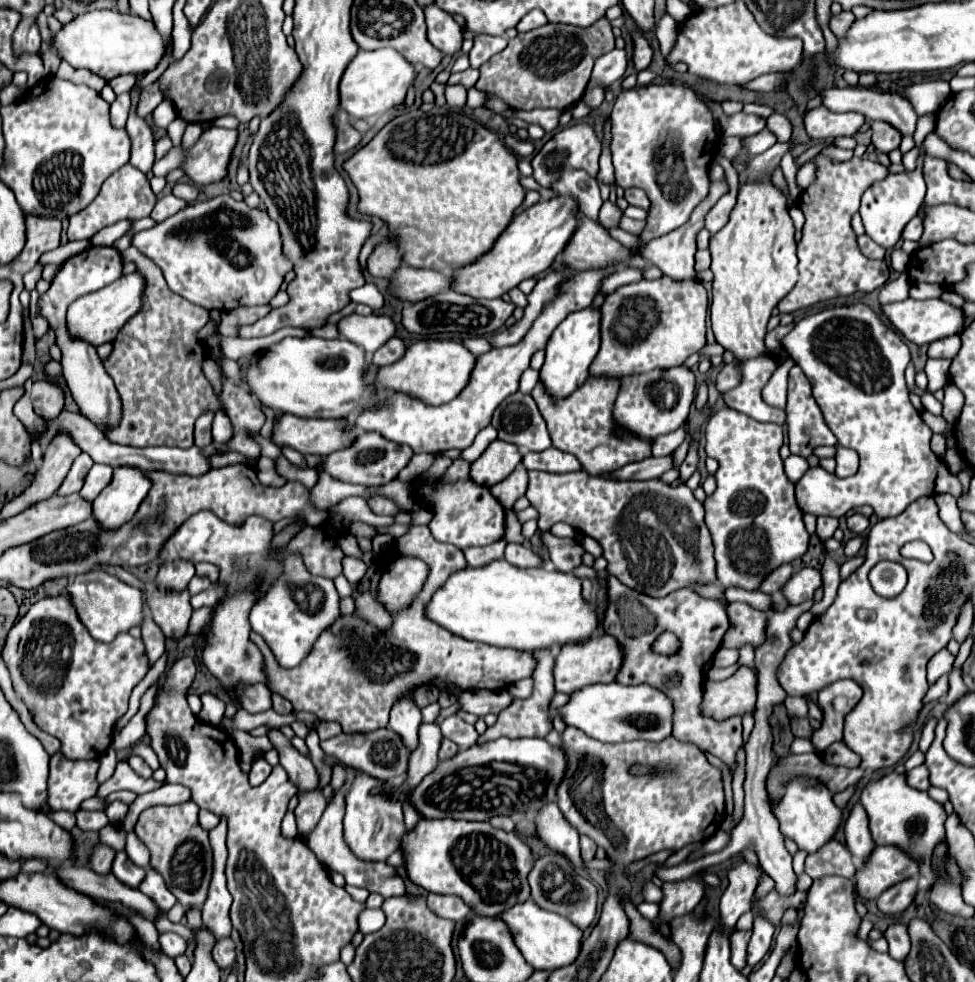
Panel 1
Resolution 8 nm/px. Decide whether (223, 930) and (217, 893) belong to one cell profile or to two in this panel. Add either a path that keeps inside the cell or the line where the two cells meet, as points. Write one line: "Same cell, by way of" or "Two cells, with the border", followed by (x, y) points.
Same cell, by way of (222, 912)

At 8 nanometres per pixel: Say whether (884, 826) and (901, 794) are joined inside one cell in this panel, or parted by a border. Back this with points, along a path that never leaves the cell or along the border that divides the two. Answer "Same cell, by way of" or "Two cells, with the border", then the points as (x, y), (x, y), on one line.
Same cell, by way of (899, 812)

